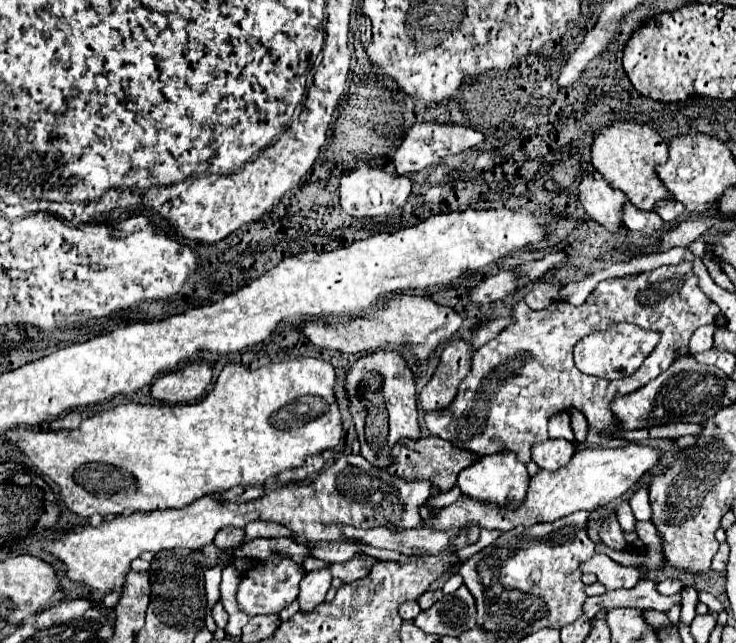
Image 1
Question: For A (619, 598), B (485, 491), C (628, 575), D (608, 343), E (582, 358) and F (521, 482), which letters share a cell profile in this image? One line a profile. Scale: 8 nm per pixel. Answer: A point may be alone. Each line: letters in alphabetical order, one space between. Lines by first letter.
A
B F
C
D E

